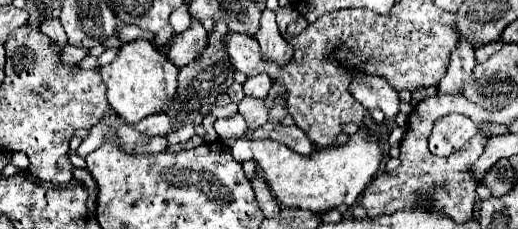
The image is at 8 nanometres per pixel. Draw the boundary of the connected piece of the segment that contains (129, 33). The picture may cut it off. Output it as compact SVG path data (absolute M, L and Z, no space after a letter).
M122 25L116 35L118 35L118 39L120 39L122 43L136 41L136 39L150 39L150 41L152 41L152 35L150 35L148 31L142 31L142 29L136 27L136 25Z

